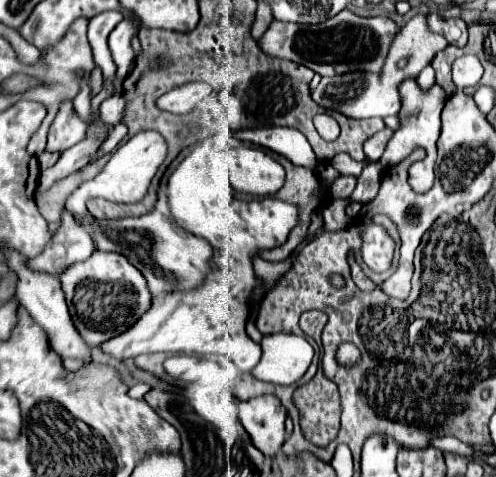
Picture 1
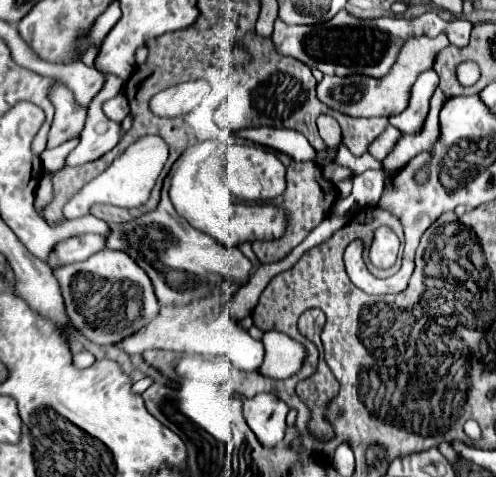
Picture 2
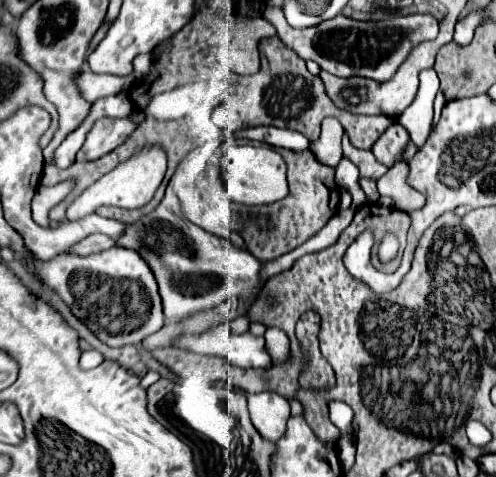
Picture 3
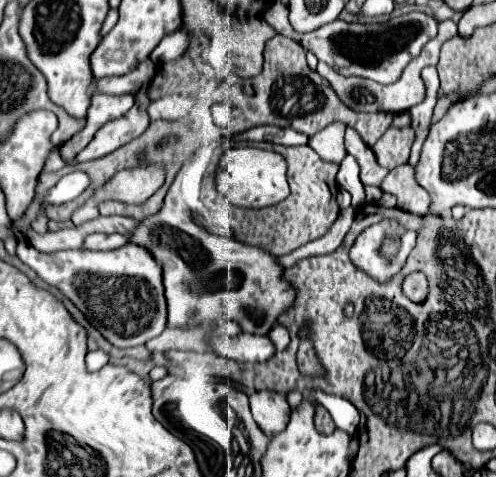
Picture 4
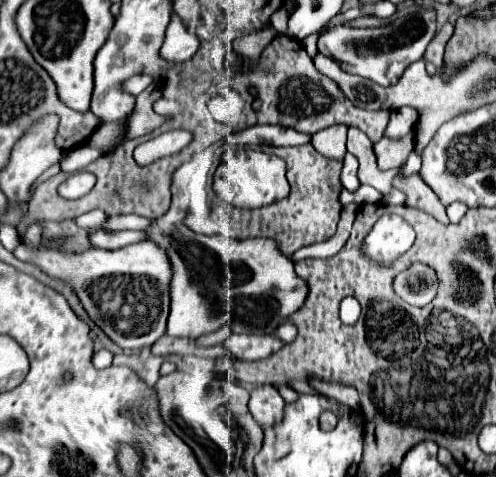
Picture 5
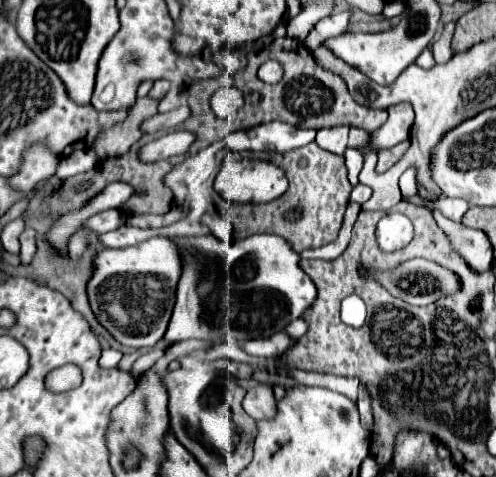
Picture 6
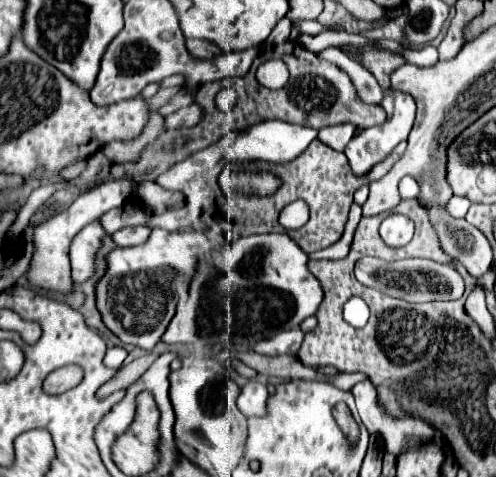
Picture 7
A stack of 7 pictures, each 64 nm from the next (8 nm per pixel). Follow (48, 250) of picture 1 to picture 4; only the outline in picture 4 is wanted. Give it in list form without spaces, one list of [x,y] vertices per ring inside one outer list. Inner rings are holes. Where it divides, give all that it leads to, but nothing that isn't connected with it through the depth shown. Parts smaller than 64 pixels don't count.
[[[94,233],[84,240],[86,250],[114,250],[124,244],[128,244],[128,236],[122,236],[122,234]]]

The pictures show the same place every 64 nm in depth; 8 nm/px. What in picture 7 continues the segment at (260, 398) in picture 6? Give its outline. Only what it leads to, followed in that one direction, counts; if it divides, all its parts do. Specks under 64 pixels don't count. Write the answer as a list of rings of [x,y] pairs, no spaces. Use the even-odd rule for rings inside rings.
[[[250,380],[238,398],[238,408],[244,416],[266,416],[266,402],[268,402],[268,388],[256,380]]]

